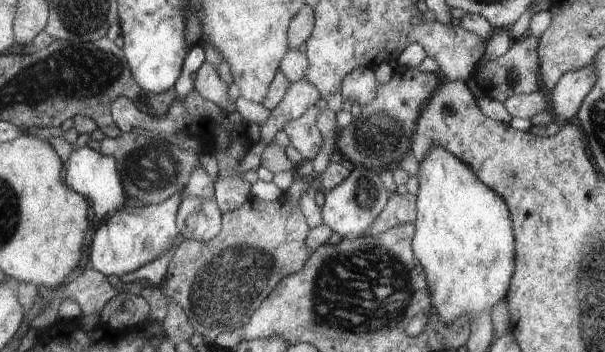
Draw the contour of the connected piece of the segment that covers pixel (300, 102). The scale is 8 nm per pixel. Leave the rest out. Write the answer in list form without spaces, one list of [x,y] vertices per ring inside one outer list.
[[[305,80],[291,84],[279,106],[275,106],[275,110],[269,112],[265,124],[259,128],[259,142],[265,142],[265,146],[271,144],[273,136],[281,132],[287,122],[301,118],[315,104],[321,104],[321,100],[319,90],[313,84]]]

